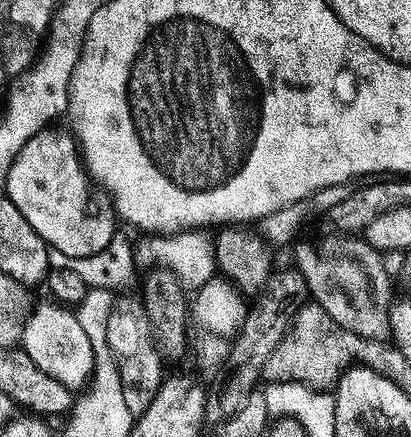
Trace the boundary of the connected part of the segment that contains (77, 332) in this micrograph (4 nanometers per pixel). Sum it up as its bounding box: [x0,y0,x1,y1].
[22,304,96,390]

